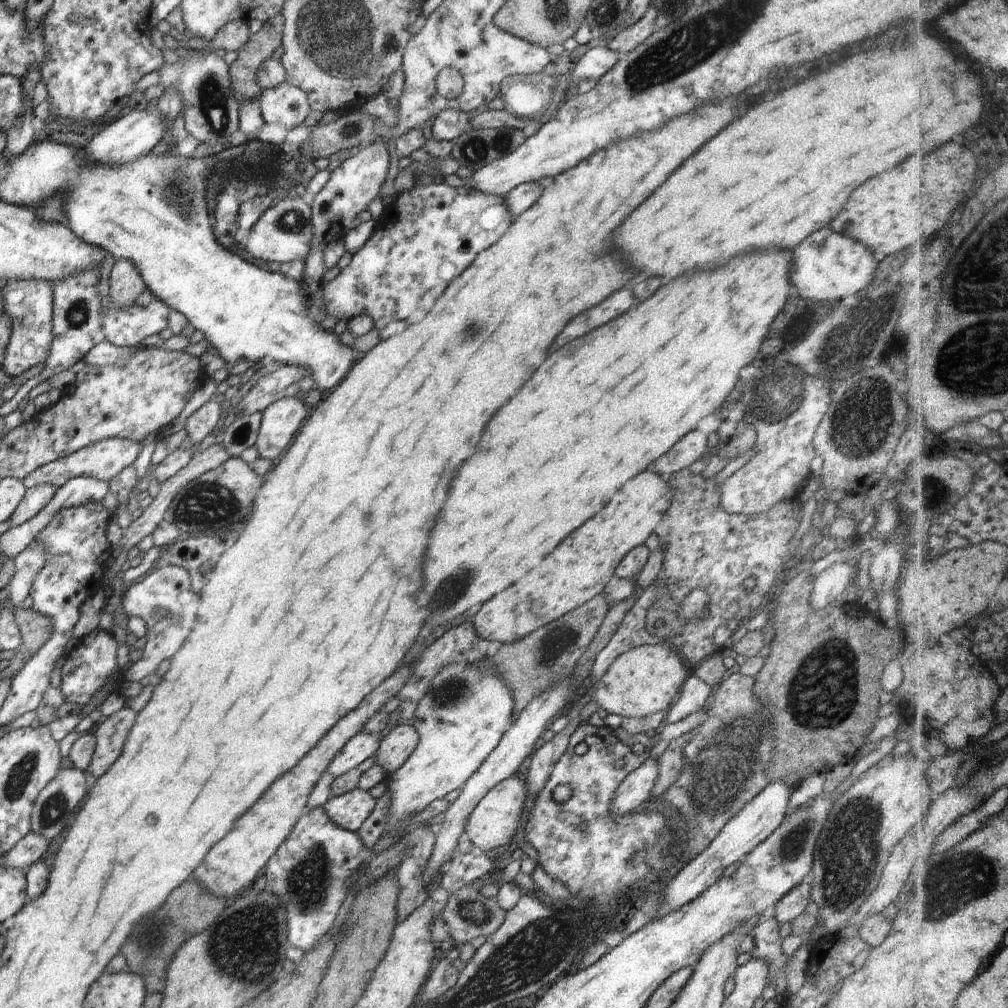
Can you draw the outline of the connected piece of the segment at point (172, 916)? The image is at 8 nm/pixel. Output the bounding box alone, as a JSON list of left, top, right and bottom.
[120,880,226,994]

